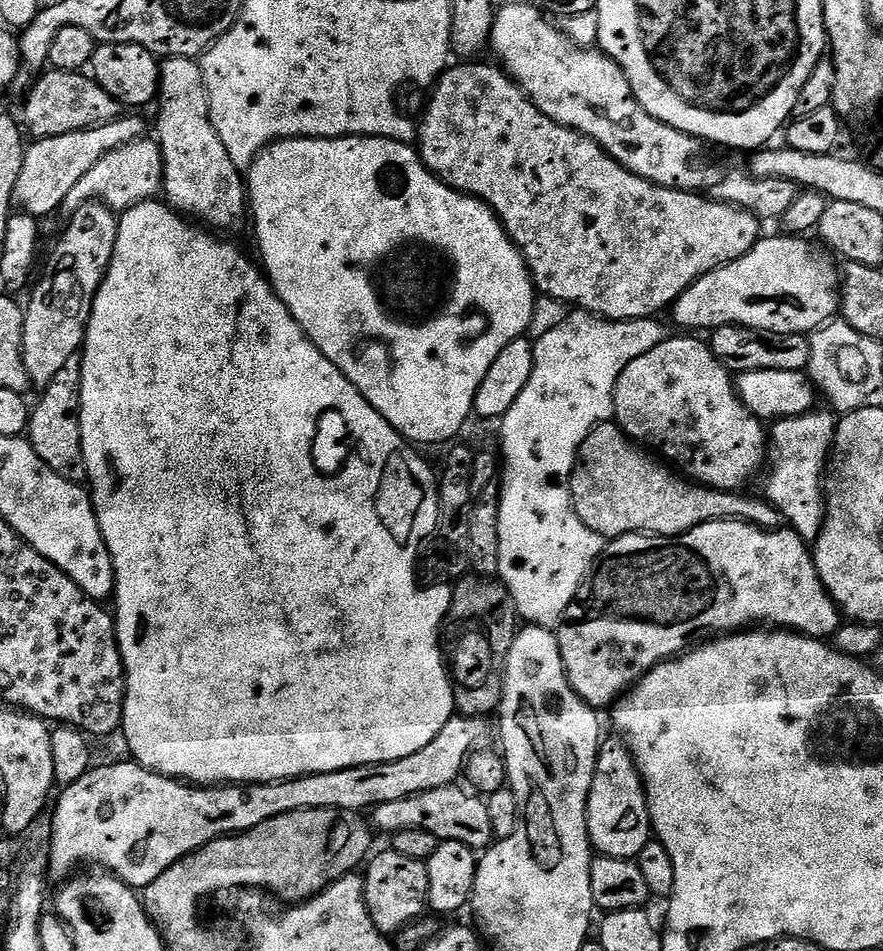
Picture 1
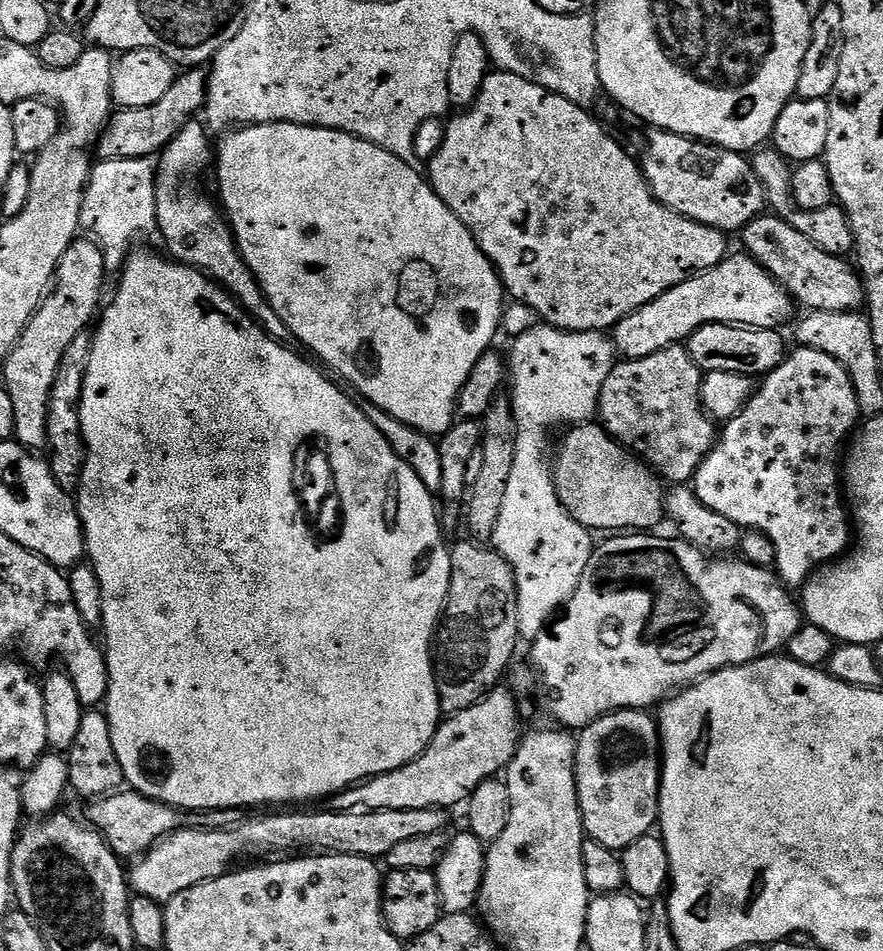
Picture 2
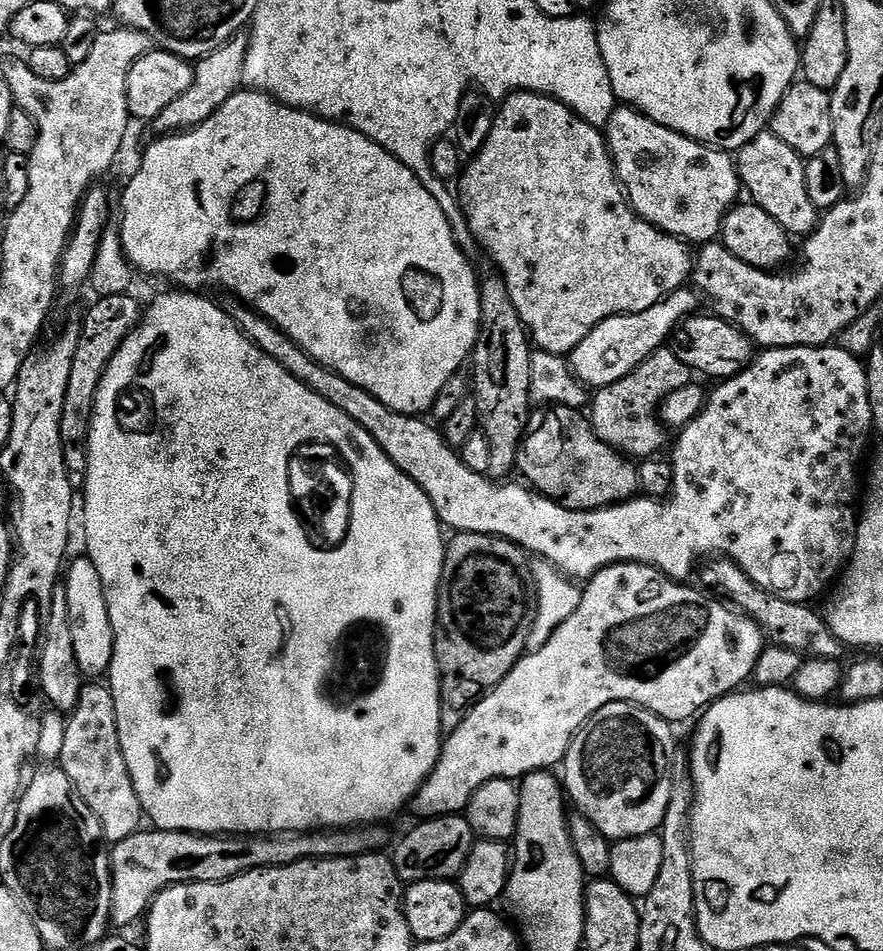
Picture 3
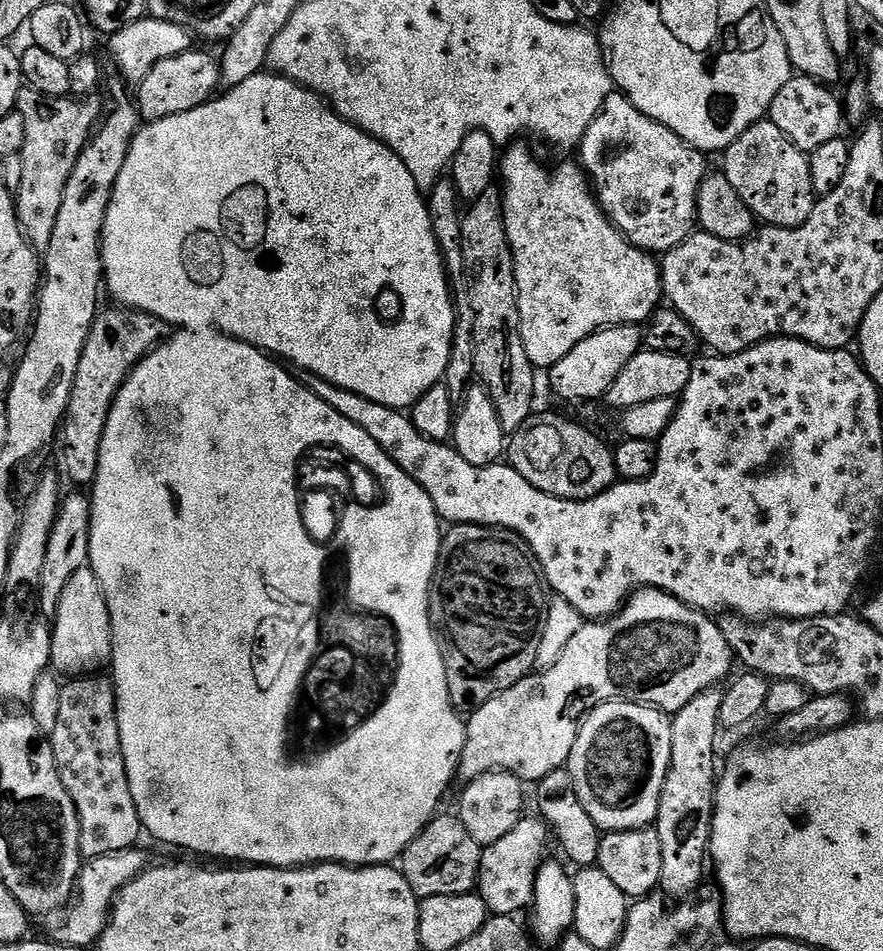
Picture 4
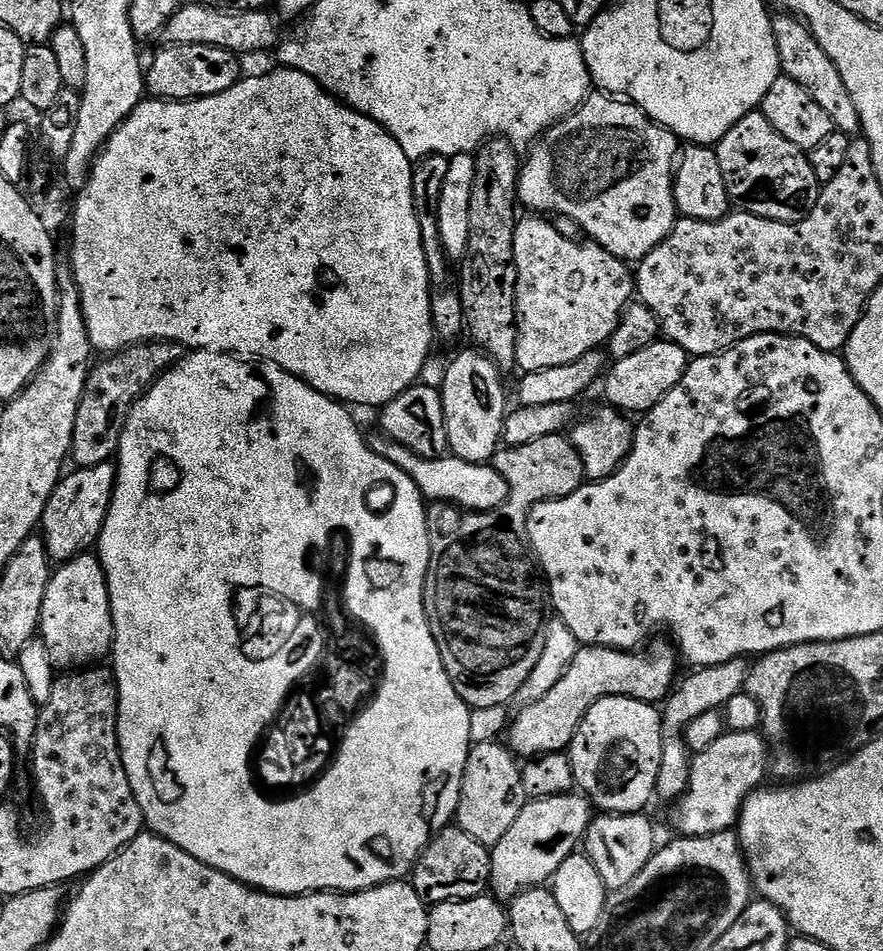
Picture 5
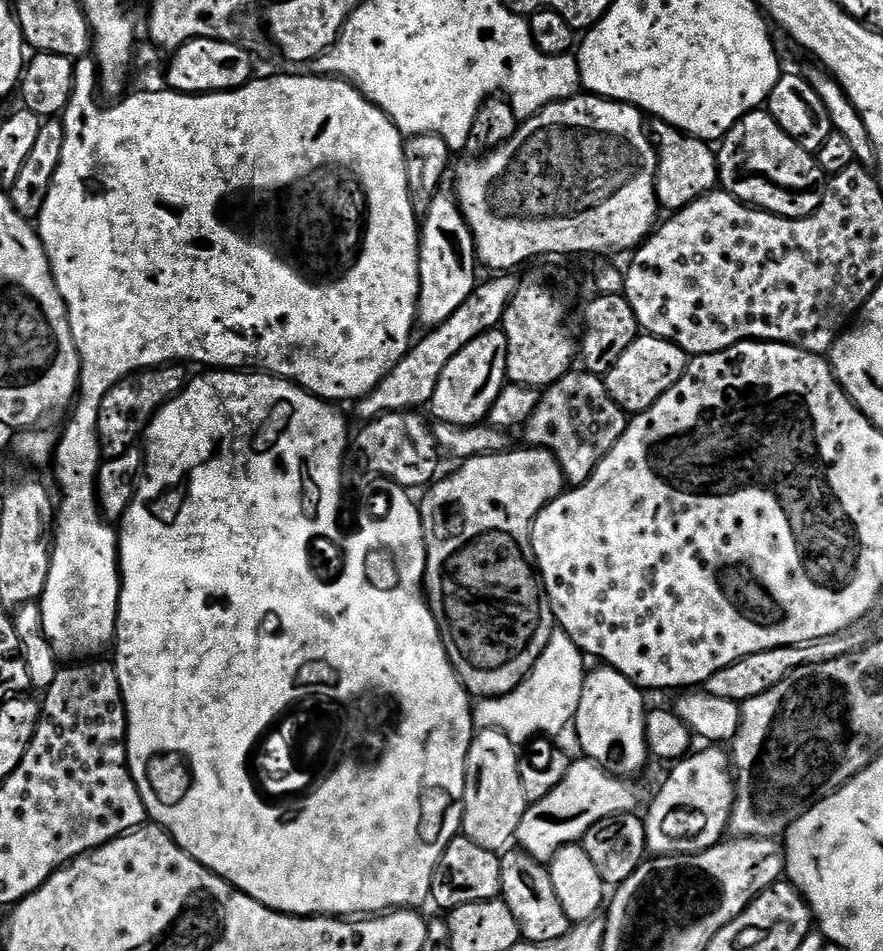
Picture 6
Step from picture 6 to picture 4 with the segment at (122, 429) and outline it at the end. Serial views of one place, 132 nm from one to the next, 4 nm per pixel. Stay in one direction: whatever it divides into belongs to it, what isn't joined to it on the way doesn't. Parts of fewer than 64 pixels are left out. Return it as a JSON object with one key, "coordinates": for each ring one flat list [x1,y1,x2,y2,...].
{"coordinates":[[111,307,96,313,90,338,86,340,82,359,78,361,78,374,74,378,74,390,70,390,64,422,58,429,58,446,60,444,60,456,64,459,64,472,76,486,91,485,96,479,106,418,133,366,174,331,173,325,165,320,159,320,137,308]]}

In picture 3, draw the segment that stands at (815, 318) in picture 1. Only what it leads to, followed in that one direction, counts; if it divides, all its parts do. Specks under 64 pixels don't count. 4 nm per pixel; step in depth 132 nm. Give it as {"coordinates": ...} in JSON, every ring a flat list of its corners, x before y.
{"coordinates":[[691,287,679,288,664,300,659,300,650,310,631,312,621,316,606,318,570,354,572,372,581,384,592,390,599,390,626,378,646,358,671,341,673,330,697,311,698,296]]}

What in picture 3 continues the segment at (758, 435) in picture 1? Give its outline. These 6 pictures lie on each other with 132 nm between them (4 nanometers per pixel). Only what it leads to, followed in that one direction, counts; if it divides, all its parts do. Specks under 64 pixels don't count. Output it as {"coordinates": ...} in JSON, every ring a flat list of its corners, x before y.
{"coordinates":[[665,346,646,358,626,378,614,382,610,386,599,389,590,400,590,419,592,429,610,447,617,452,624,453,629,458,656,458,661,455,664,448,664,435,666,429,660,423,658,409,660,403,674,390,693,379,691,368,672,352,671,347]]}

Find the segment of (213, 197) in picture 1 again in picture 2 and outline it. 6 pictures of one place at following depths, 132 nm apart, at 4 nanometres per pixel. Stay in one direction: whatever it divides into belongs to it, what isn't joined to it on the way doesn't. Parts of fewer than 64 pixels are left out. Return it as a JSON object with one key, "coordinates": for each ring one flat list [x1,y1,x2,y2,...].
{"coordinates":[[193,122,185,126,185,128,182,129,182,131,179,134,177,134,171,142,169,142,169,144,164,148,163,152,161,152,158,157,158,167,156,169,156,194,157,194,156,228,158,229,158,233,160,232,161,238,164,239,165,246,168,247,169,253,167,252,167,255,171,257,173,261,179,262,181,264,186,264,188,265,189,268,196,268,200,272,203,272,204,275,211,276,212,279,215,280,216,283,220,285,220,287,224,288,227,292,229,292,230,295,234,297,234,299,237,300,237,302,239,302,240,305,243,306,244,309,247,310,247,312,251,314,251,316,256,321,258,321,258,323,260,323,260,325,263,326,264,329,266,329,267,332,269,332,269,334,271,334,274,339,278,341,278,343,291,345,294,340,292,332,286,326,286,322,282,322,282,318,278,318,278,314,274,310,274,306,270,306,270,302,266,298,266,294,262,290,262,286,258,282,258,278,254,278,254,274,250,270,250,266,246,266,246,262,244,261,244,259,242,258,242,254,240,253,240,248,236,244,236,235,232,233,232,226,231,224,228,223,228,218,223,207,221,207,221,205,217,203,215,199,213,199,213,197,212,197,213,200,212,201,210,197,203,196,203,194,200,193,200,184,198,181,196,181,196,179,198,179,199,176,202,175,203,172,207,170,207,168,209,171,210,165,213,163,214,160,214,140,212,144,211,138,208,137,209,129,205,127,203,123,201,124,202,125,200,125,200,122]]}

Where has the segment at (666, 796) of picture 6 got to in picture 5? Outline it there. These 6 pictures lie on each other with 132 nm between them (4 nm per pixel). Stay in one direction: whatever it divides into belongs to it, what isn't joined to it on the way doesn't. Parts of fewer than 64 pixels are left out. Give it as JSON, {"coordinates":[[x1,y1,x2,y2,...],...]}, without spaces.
{"coordinates":[[731,730,725,731,722,738,718,738,718,742,714,742,714,746,710,746,710,750,702,750,701,752,695,753,691,757,692,761,692,773,688,779,688,789,684,791,684,795,679,797,675,801,676,809,672,812,672,824,677,828,681,837,686,836,709,836,715,832,726,832,729,831,739,821,740,810,744,806,744,799,748,797,749,792,757,791,765,783,764,775,767,777,770,772,770,745,767,740,764,739,763,735,759,731,755,732,734,732]]}

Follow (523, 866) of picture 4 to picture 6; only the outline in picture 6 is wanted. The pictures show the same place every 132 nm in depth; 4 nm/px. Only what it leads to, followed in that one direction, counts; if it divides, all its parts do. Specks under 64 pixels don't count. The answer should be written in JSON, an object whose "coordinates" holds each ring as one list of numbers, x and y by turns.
{"coordinates":[[587,758,573,759,566,770,566,778,538,802,528,805,526,814,516,831,515,843,519,851,530,854,541,862,551,862,554,854,568,844,583,841,584,836,598,822,623,812,635,813,640,796,636,793,635,783,614,776]]}

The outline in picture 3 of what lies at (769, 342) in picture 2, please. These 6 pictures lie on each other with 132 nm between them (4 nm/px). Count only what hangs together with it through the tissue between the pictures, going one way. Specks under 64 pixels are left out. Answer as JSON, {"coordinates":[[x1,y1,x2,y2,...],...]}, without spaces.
{"coordinates":[[693,314,683,320,672,332,670,347,693,373,713,376,713,381,729,380,748,367,754,359,752,339,736,324,726,322,721,316]]}

